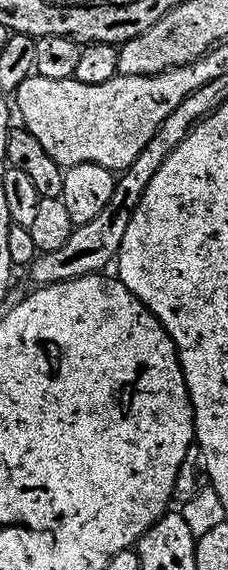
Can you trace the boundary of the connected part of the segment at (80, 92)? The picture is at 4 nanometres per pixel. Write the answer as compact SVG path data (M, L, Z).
M205 58L194 63L178 65L156 72L152 83L121 83L117 78L100 85L87 85L76 77L63 81L52 80L39 74L18 82L17 107L21 111L24 130L39 141L45 153L62 169L85 163L98 163L114 173L125 173L143 154L147 140L159 131L157 122L165 115L165 106L176 111L186 98L212 83L205 79Z

